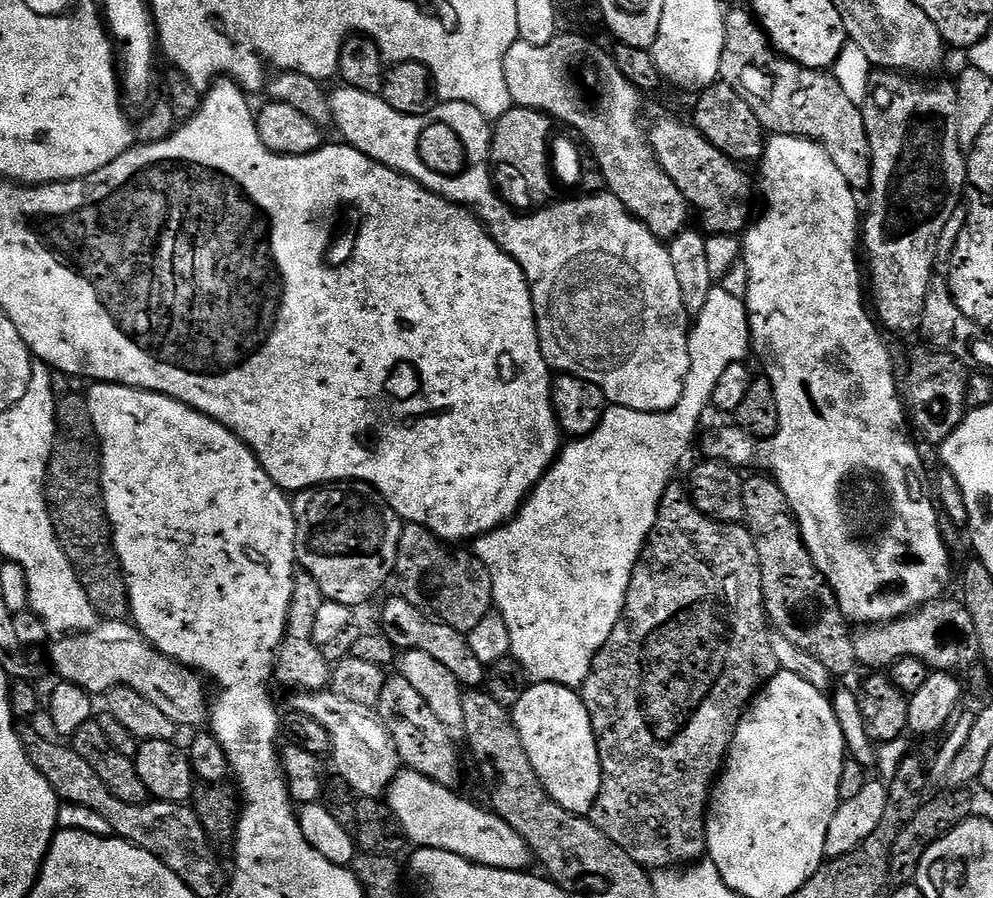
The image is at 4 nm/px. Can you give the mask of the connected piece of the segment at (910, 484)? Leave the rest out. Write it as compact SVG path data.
M773 135L773 136L772 136L772 137L771 137L771 139L769 139L769 140L768 140L768 141L767 141L767 143L765 143L765 146L764 146L764 159L763 159L763 160L761 160L761 161L759 161L759 164L758 164L758 169L759 169L759 168L760 168L760 184L759 184L759 180L758 180L758 188L759 188L759 191L760 191L760 188L761 188L761 190L762 190L762 191L764 191L764 213L762 213L762 214L761 214L761 216L760 216L760 221L758 221L758 222L757 222L757 224L756 224L756 221L755 221L755 223L753 223L753 224L752 224L752 225L751 225L751 227L749 227L749 228L748 228L748 229L747 229L747 231L745 231L745 232L744 232L744 233L743 233L743 236L742 236L742 245L743 245L743 253L742 253L742 263L743 263L743 264L744 264L744 266L745 266L745 268L746 268L746 270L747 270L747 271L748 271L748 276L749 276L749 286L748 286L748 295L747 295L747 297L746 297L746 303L747 303L747 305L748 305L748 325L749 325L749 326L750 326L750 330L751 330L751 331L752 331L752 346L751 346L751 351L752 351L752 352L753 352L753 353L754 353L754 356L757 356L757 358L758 358L758 359L760 359L760 364L761 364L761 366L762 366L762 367L764 367L764 368L761 368L761 369L762 369L762 372L763 372L763 375L765 375L765 376L767 376L767 378L768 378L768 380L769 380L769 381L770 381L770 382L771 382L771 384L772 384L772 385L773 385L773 386L774 386L774 398L778 398L778 422L779 422L779 423L780 423L780 425L779 425L779 426L778 426L778 430L777 430L777 431L776 431L776 434L775 434L775 436L773 436L773 437L772 437L772 439L771 439L771 440L769 440L769 441L767 441L767 442L764 442L764 443L761 443L761 444L760 444L760 445L759 445L759 447L757 447L757 448L760 448L760 449L758 449L758 450L757 450L757 452L756 452L756 460L757 460L757 462L758 462L758 463L760 463L760 464L761 464L761 466L762 466L762 467L764 467L764 468L761 468L761 469L764 469L764 470L767 470L767 471L768 471L768 472L769 472L769 473L770 473L770 475L771 475L771 477L772 477L772 479L773 479L773 480L775 480L775 482L776 482L776 484L777 484L777 485L778 485L778 487L779 487L779 488L780 488L780 489L781 489L781 490L782 490L782 494L786 494L786 498L787 498L787 499L788 499L788 501L789 501L789 502L790 502L790 506L791 506L791 507L792 507L792 512L793 512L793 514L794 514L794 515L796 515L796 521L797 521L797 522L798 522L798 526L799 526L799 527L800 527L800 533L801 533L801 534L802 534L802 538L803 538L803 539L804 539L804 541L805 541L805 542L806 542L806 546L807 546L807 547L808 547L808 553L809 553L809 554L810 554L810 558L814 558L814 566L818 566L818 570L819 570L819 571L820 571L820 572L821 572L821 574L822 574L822 575L824 575L824 577L825 577L825 578L826 578L826 582L827 582L827 583L828 583L828 584L829 584L829 585L830 585L830 587L832 587L832 589L833 589L833 590L834 590L834 594L835 594L835 595L836 595L836 597L837 597L837 598L838 598L838 606L839 606L839 607L840 607L840 609L841 609L841 610L842 610L842 614L843 614L843 615L844 615L844 618L845 618L845 620L847 620L847 621L849 621L849 622L851 622L851 623L852 623L852 624L853 624L853 625L856 625L856 626L875 626L875 625L878 625L878 624L891 624L891 623L892 623L892 621L893 621L893 620L899 620L899 619L900 619L900 617L902 617L902 616L908 616L908 615L909 615L909 614L910 614L910 613L911 613L911 612L914 612L914 611L916 611L916 609L917 609L917 608L922 608L922 607L924 607L924 605L925 605L925 604L933 604L933 603L934 603L934 602L935 602L935 601L936 601L936 600L938 600L938 599L941 599L941 597L943 597L943 596L944 596L944 595L945 595L945 593L947 593L947 592L944 592L944 591L946 591L946 590L947 590L947 588L948 588L948 587L950 587L950 586L951 586L951 584L952 584L952 556L953 556L953 553L952 553L952 552L951 552L951 551L950 551L950 549L949 549L949 547L948 547L948 544L947 544L947 543L946 543L946 541L945 541L945 540L944 540L944 533L943 533L943 531L942 531L942 516L941 516L941 513L940 513L940 512L939 512L939 511L938 511L938 508L937 508L937 505L936 505L936 504L935 504L935 503L934 503L934 496L933 496L933 493L932 493L932 492L931 492L931 491L930 491L930 484L929 484L929 481L928 481L928 484L927 484L927 482L926 482L926 481L924 481L924 460L923 460L923 458L922 458L922 457L920 457L920 452L919 452L919 450L918 450L918 449L916 449L916 448L915 448L915 446L914 446L914 445L912 445L912 440L911 440L911 438L910 438L910 437L908 437L908 432L907 432L907 430L906 430L906 429L904 429L904 420L905 420L905 424L906 424L906 408L905 408L905 405L904 405L904 404L903 404L903 403L902 403L902 396L901 396L901 393L900 393L900 392L899 392L899 391L898 391L898 384L897 384L897 388L896 388L896 376L895 376L895 374L894 374L894 373L892 373L892 356L891 356L891 354L890 354L890 353L888 353L888 348L887 348L887 346L886 346L886 345L884 345L884 344L883 344L883 342L882 342L882 341L880 341L880 332L881 332L881 329L880 329L880 328L879 328L879 327L877 327L877 325L876 325L876 324L875 324L875 323L874 323L874 320L873 320L873 317L872 317L872 316L871 316L871 315L870 315L870 312L869 312L869 316L870 316L870 317L868 317L868 312L867 312L867 310L866 310L866 309L864 309L864 300L865 300L865 304L866 304L866 296L865 296L865 293L864 293L864 296L863 296L863 294L862 294L862 293L860 293L860 276L861 276L861 280L862 280L862 268L861 268L861 265L860 265L860 268L859 268L859 266L858 266L858 265L856 265L856 248L857 248L857 252L858 252L858 233L859 233L859 232L860 232L860 231L861 231L861 228L862 228L862 212L861 212L861 209L860 209L860 212L859 212L859 210L858 210L858 209L856 209L856 200L858 200L858 196L857 196L857 193L855 193L855 192L853 192L853 191L852 191L852 188L851 188L851 187L850 187L850 186L849 186L849 184L848 184L848 183L847 183L847 182L846 182L846 178L842 178L842 170L838 170L838 166L834 166L834 162L830 162L830 154L826 154L826 150L822 150L822 146L821 146L821 145L820 145L820 144L815 144L815 142L814 142L814 141L812 141L812 140L803 140L803 138L802 138L802 137L800 137L800 136L778 136L778 135Z

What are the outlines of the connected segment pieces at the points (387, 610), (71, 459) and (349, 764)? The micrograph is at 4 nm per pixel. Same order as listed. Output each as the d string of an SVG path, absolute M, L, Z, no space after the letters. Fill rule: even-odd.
M392 596L380 612L378 628L398 650L422 650L422 654L430 654L430 658L442 662L442 666L446 666L446 670L450 670L450 674L454 674L454 678L458 678L465 689L479 689L486 680L486 666L474 658L474 650L470 650L467 635L461 629L429 616L422 609L415 608L406 597Z
M61 395L56 401L56 437L44 481L48 517L56 531L56 541L78 574L78 582L82 582L86 598L90 598L97 617L122 620L129 615L128 587L120 571L120 559L110 547L110 525L104 509L101 467L100 439L96 437L87 399L83 395Z
M300 690L295 696L295 711L310 714L310 718L322 722L322 726L326 726L326 731L330 733L330 760L336 763L335 775L345 780L357 797L383 797L402 765L386 726L380 721L379 712L370 706L361 706L359 702L350 702L330 690Z

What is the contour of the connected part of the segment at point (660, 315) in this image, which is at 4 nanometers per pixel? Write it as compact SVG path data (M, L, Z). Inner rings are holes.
M340 86L336 93L333 91L330 99L332 101L332 124L344 135L341 136L343 143L349 144L351 148L362 154L366 154L374 162L385 164L387 168L393 168L395 172L401 172L402 175L418 182L426 190L468 209L484 223L484 227L488 229L494 242L498 242L498 246L505 254L514 258L514 262L518 262L518 266L522 266L532 295L540 349L553 373L577 376L578 378L586 378L586 382L594 382L594 386L598 386L604 397L608 399L609 405L618 408L629 408L639 412L665 412L678 406L678 398L682 398L682 390L686 386L686 378L690 374L690 346L688 345L690 317L682 302L682 290L678 287L678 277L674 275L674 262L670 262L670 254L665 241L659 240L637 216L630 215L626 206L622 206L622 202L618 202L618 198L614 198L611 194L584 194L579 197L581 200L564 200L561 204L553 202L539 210L521 214L514 210L511 204L504 203L500 193L496 191L495 184L492 183L490 153L493 125L490 123L489 117L482 114L482 110L478 110L466 102L446 100L437 103L436 107L431 108L426 114L418 114L417 116L398 114L398 110L394 110L394 106L390 106L384 101L383 96L366 94L362 90L354 90L347 86Z

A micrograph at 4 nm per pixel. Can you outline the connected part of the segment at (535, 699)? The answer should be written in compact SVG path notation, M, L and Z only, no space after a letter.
M533 683L510 709L512 721L522 738L526 758L538 774L542 786L562 810L575 816L587 817L598 798L602 786L600 755L590 714L583 695L575 688L561 684Z

